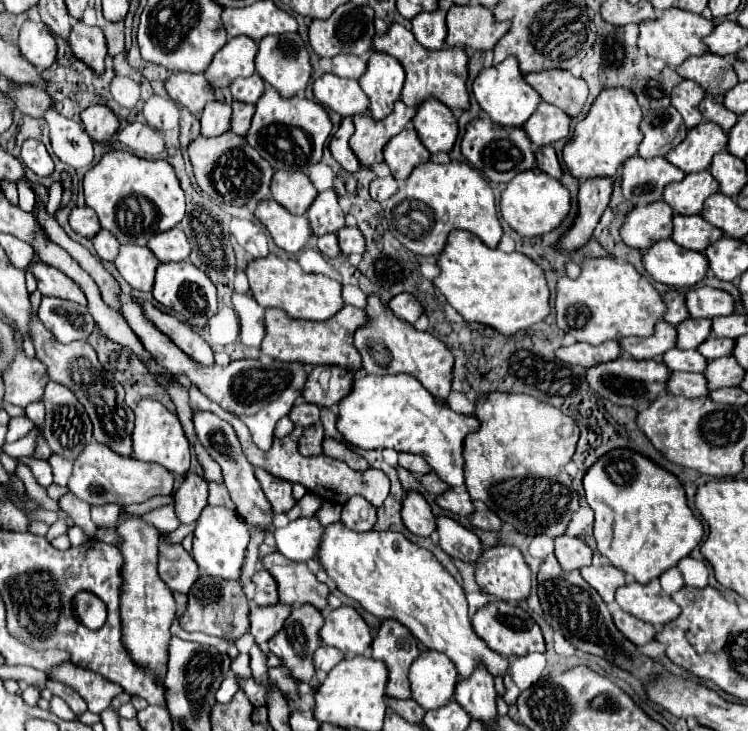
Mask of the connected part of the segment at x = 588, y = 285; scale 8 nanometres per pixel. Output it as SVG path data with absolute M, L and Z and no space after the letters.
M614 257L584 259L580 265L580 275L570 279L560 277L556 283L556 325L565 335L572 335L576 343L600 345L608 339L622 337L650 337L654 333L656 321L664 315L666 305L660 293L642 277L630 263L616 261Z

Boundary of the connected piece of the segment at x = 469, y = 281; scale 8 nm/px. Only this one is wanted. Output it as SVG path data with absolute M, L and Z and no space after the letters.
M452 231L436 265L440 273L432 281L434 287L466 323L480 323L498 333L512 335L542 321L550 313L550 291L542 269L518 251L504 253L490 249L474 233Z

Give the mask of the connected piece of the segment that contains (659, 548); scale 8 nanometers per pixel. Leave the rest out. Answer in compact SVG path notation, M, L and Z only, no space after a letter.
M614 449L600 457L588 469L584 489L596 513L594 539L600 555L642 585L676 567L702 541L704 527L690 511L680 481L640 453Z

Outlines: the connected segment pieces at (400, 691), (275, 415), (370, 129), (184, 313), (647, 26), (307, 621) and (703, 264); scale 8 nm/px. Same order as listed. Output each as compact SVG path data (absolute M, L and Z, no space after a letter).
M388 619L382 621L378 635L372 641L372 657L386 663L390 671L386 695L392 699L412 699L408 669L420 655L418 643L404 625Z
M120 295L120 313L124 315L126 323L130 325L130 329L138 335L138 339L142 341L142 345L150 351L150 355L168 371L172 371L172 375L176 377L178 373L186 373L188 379L192 383L198 385L198 389L212 401L216 401L222 409L234 413L252 433L254 443L268 451L272 447L274 441L274 425L278 419L282 419L284 415L290 413L294 401L302 395L302 387L304 381L310 373L308 365L302 363L282 363L282 361L274 361L272 357L264 355L260 359L240 359L240 361L232 361L228 367L222 365L198 365L196 361L188 359L188 355L180 353L180 349L164 335L160 333L152 321L148 321L142 313L142 305L136 303L132 297L128 295Z
M396 101L394 111L382 121L372 119L370 115L354 115L356 131L350 137L350 149L362 161L364 167L384 161L382 157L384 145L402 129L406 129L414 113L416 113L414 107L408 107L402 101Z
M190 261L160 263L156 269L152 295L158 303L162 303L166 309L172 309L176 315L180 315L192 327L204 327L208 323L208 319L216 313L216 287L206 277L206 273L202 273Z
M678 7L666 9L660 19L640 21L638 27L640 27L640 35L638 35L638 43L636 45L640 49L644 49L650 57L664 59L666 65L670 65L670 67L678 67L690 55L704 55L704 53L708 53L706 45L702 43L702 37L706 37L714 29L712 21L704 19L702 15L690 13L690 11L682 11Z
M302 605L302 607L294 607L292 615L288 617L288 621L284 623L284 627L280 629L280 633L276 633L270 641L268 647L270 651L280 659L282 667L286 667L292 677L296 677L298 683L308 683L312 687L312 691L316 691L320 687L320 681L316 677L316 669L312 665L312 653L320 647L322 639L320 639L320 627L322 627L324 619L322 613L316 611L316 607L312 605Z
M662 239L642 255L642 265L656 283L674 289L694 287L708 271L708 259L698 251L688 251L670 239Z

